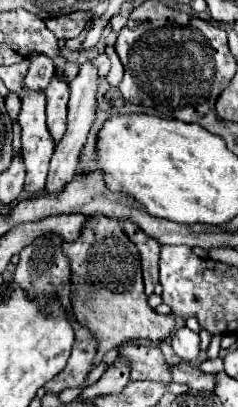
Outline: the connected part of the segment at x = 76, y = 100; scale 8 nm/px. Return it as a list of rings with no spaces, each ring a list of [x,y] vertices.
[[[84,62],[80,66],[78,78],[74,78],[70,82],[70,100],[68,100],[68,122],[66,122],[66,134],[62,136],[62,140],[56,144],[56,150],[52,154],[50,160],[50,172],[48,172],[48,182],[46,182],[46,192],[58,192],[62,190],[62,186],[66,186],[66,182],[70,182],[76,174],[78,168],[78,154],[80,148],[86,142],[90,124],[94,122],[94,112],[96,112],[96,88],[98,88],[98,74],[92,68],[90,62]]]

